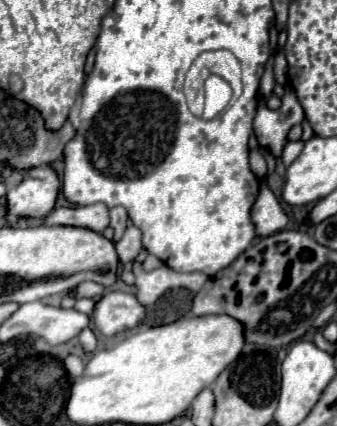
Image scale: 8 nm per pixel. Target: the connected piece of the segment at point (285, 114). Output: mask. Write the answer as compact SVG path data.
M286 89L282 97L282 107L272 111L266 105L262 105L254 117L254 135L260 143L260 147L268 149L274 157L280 157L284 151L284 145L288 143L288 131L302 123L304 109L300 101L296 101L296 93L292 89Z

